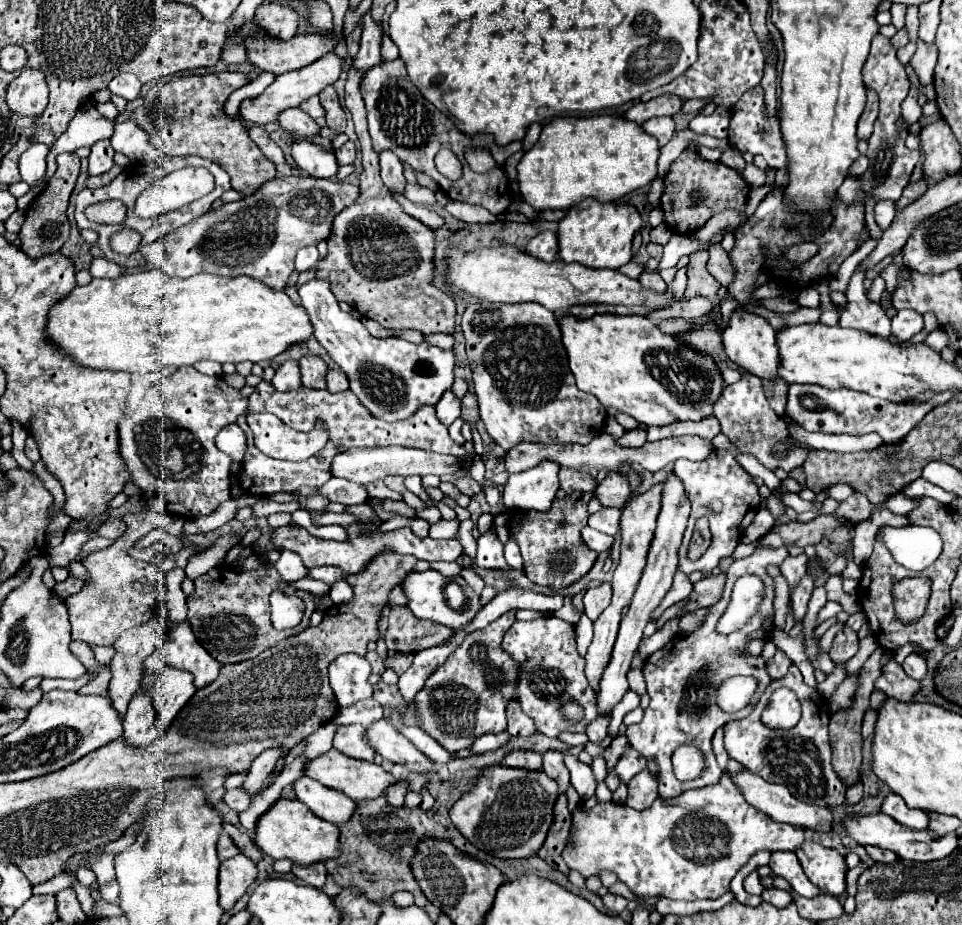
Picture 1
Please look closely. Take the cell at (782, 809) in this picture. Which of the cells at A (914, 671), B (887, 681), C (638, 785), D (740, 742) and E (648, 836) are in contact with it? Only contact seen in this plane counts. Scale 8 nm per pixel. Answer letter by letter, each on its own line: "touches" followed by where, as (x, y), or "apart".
A: apart
B: apart
C: apart
D: touches (787, 789)
E: touches (760, 809)

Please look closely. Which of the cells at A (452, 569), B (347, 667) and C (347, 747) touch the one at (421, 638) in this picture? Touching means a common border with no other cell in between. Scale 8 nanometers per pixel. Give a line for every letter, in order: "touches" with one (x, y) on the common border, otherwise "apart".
A: apart
B: apart
C: apart

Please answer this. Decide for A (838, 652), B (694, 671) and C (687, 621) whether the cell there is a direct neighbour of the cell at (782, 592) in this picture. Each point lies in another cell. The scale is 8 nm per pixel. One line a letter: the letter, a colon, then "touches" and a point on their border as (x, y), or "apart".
A: apart
B: touches (774, 585)
C: apart

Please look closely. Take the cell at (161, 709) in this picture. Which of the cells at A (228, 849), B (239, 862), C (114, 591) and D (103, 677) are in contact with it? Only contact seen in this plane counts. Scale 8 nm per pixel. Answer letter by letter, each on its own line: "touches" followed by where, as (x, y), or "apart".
A: apart
B: apart
C: apart
D: apart

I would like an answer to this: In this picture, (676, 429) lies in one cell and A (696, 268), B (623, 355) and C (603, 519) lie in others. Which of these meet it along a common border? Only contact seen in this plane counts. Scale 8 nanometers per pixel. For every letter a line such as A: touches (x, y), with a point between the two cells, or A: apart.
A: apart
B: touches (678, 421)
C: apart

